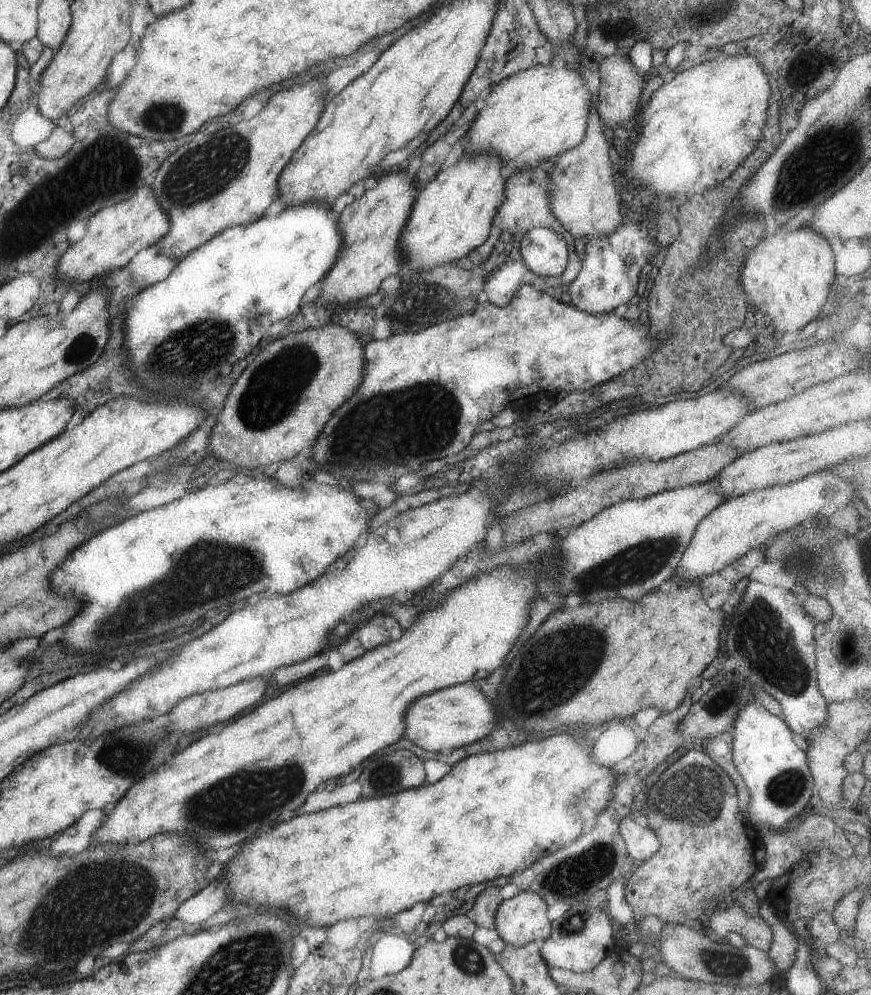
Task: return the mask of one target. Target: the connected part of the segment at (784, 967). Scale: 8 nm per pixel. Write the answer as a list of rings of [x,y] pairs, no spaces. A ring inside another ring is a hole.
[[[763,900],[759,903],[757,915],[769,926],[772,934],[772,944],[767,955],[775,962],[775,968],[779,970],[779,973],[776,974],[783,979],[783,974],[787,972],[795,958],[795,946],[797,946],[795,937],[787,926],[788,924],[783,925],[779,916],[775,915],[769,902]]]

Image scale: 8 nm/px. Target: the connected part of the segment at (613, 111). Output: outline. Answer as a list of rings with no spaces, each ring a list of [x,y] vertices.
[[[619,53],[601,60],[598,66],[599,85],[593,98],[593,108],[598,112],[604,128],[611,130],[614,126],[621,126],[628,118],[635,114],[639,106],[640,90],[645,84],[645,75],[639,74],[629,61],[628,55]]]

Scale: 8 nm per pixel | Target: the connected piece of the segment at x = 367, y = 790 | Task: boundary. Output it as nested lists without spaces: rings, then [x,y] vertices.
[[[403,749],[369,760],[357,776],[363,797],[381,797],[419,787],[425,783],[424,778],[422,760]]]

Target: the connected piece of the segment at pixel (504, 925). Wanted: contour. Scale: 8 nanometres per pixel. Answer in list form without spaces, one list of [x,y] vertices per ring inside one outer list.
[[[521,890],[501,901],[494,928],[506,945],[520,947],[537,939],[544,941],[550,933],[545,910],[545,901],[536,892]]]

